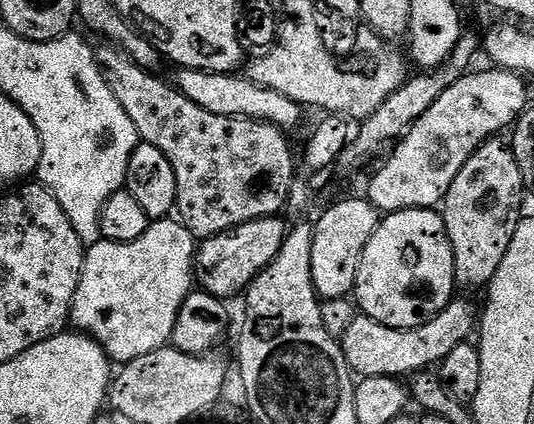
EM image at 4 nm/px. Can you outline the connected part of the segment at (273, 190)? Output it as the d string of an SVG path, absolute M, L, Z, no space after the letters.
M111 43L101 46L96 49L96 62L104 72L110 91L114 91L114 99L118 99L118 103L122 103L122 111L130 115L137 138L145 145L158 147L158 151L166 155L170 167L174 167L174 179L178 183L175 212L193 237L205 239L230 231L240 224L285 212L292 182L298 177L298 161L292 158L292 149L288 146L289 134L285 130L265 121L252 121L248 117L214 115L198 107L198 103L186 99L175 84L168 82L167 85L162 78L156 77L160 75L134 63L124 49Z

